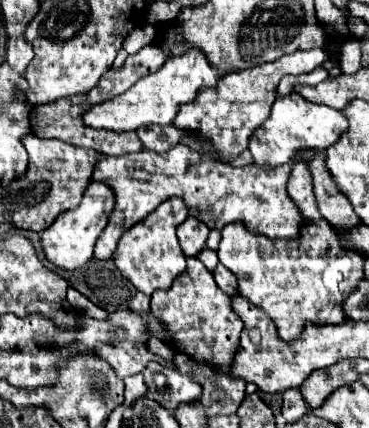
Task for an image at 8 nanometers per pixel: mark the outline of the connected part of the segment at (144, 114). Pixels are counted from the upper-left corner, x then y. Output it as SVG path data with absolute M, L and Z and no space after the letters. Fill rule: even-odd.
M186 53L184 57L174 57L172 61L166 61L162 69L156 73L150 73L142 77L138 83L134 83L128 91L122 95L116 95L100 105L90 107L84 115L82 121L84 125L92 129L108 129L114 133L124 133L124 131L136 131L142 125L156 123L156 125L168 125L176 117L176 109L182 103L194 101L196 93L200 87L212 87L220 79L220 73L216 73L208 61L204 61L202 53Z

